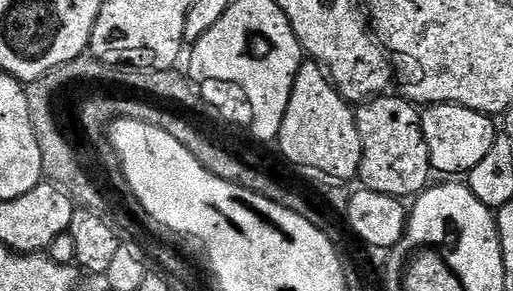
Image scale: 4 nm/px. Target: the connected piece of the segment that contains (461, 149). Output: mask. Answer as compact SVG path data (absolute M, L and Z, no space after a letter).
M440 102L430 104L421 111L422 131L424 140L428 144L430 164L435 171L442 176L466 176L469 175L480 160L484 160L488 148L492 148L496 131L494 131L495 119L488 114L481 114L472 108L464 108L456 104Z

